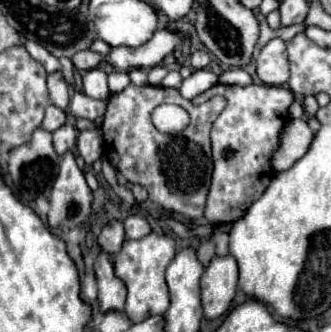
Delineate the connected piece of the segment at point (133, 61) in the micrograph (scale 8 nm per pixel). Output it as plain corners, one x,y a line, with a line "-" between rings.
170,28
158,30
146,44
138,48
112,48
108,54
108,62
118,70
128,68
154,68
160,64
168,54
174,52
174,48
186,38
184,32
174,32

